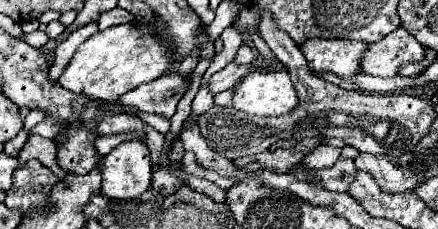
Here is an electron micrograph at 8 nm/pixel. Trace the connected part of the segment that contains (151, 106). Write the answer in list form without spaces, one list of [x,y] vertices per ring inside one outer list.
[[[169,73],[123,95],[119,103],[137,107],[139,111],[145,111],[145,113],[157,113],[157,115],[171,119],[175,115],[177,101],[185,95],[185,91],[187,87],[185,87],[183,75]]]

